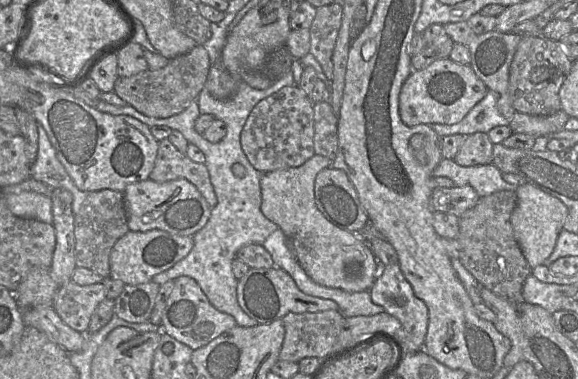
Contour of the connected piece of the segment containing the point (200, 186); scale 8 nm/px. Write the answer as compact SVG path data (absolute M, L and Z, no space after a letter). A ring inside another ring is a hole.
M168 138L159 141L155 164L149 179L155 182L186 179L197 188L211 207L214 207L217 202L205 164L191 161L176 149Z

